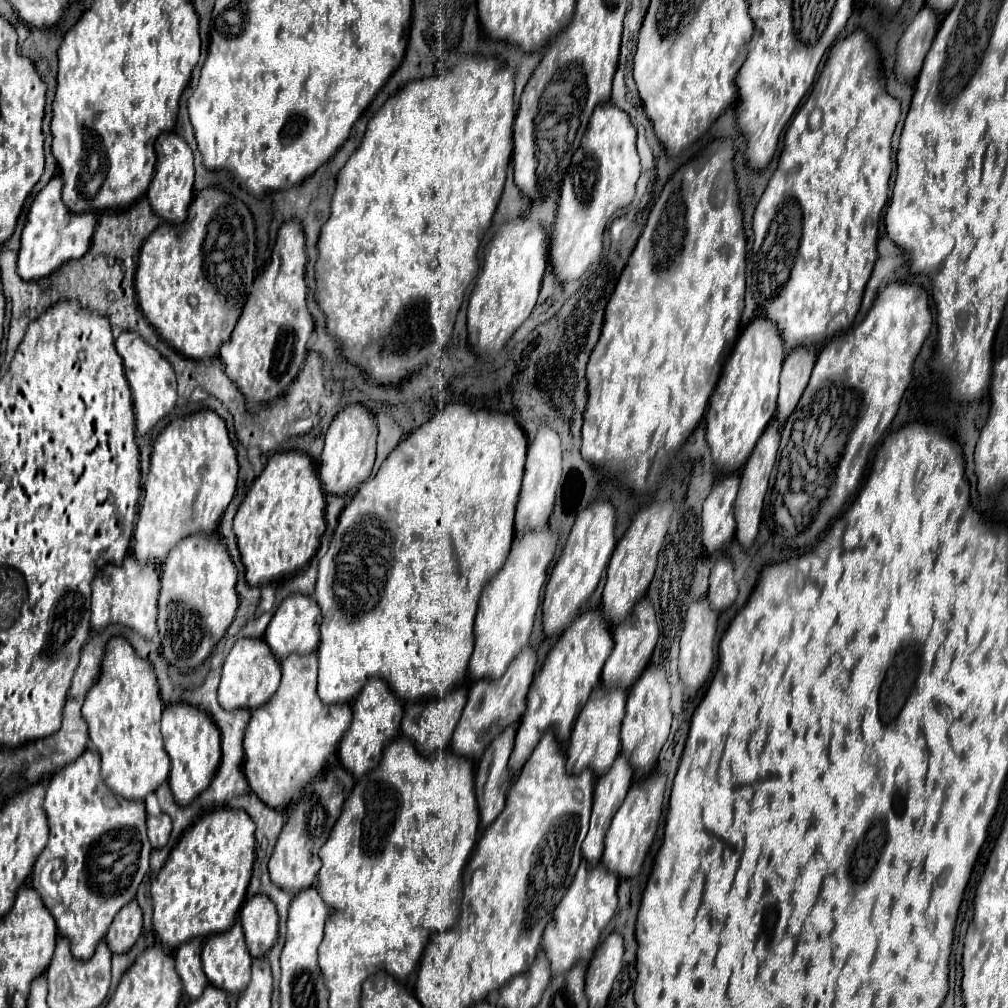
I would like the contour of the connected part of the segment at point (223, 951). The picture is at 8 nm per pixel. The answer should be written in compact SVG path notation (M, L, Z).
M238 921L230 931L206 939L202 949L202 965L214 987L228 993L242 993L246 989L250 981L252 957Z

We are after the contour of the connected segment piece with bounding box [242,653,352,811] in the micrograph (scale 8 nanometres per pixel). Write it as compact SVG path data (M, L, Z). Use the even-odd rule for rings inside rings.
M316 653L310 655L288 655L280 661L282 665L282 681L274 697L252 711L252 717L246 727L244 735L244 773L250 789L272 809L284 811L302 797L302 789L314 781L314 777L320 777L324 769L328 767L330 759L338 751L338 741L342 741L346 729L350 727L352 707L346 703L342 705L324 705L316 695L316 675L318 675L318 657Z

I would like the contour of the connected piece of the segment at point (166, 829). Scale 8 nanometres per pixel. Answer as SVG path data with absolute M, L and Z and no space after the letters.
M166 813L158 817L148 815L148 839L154 849L162 849L168 843L170 831L172 831L172 821Z

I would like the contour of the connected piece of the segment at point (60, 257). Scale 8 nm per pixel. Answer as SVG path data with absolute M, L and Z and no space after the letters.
M52 177L50 183L36 195L30 207L28 221L22 231L22 247L18 253L18 275L26 281L28 279L36 281L48 277L50 273L60 269L66 261L80 259L90 247L94 227L96 227L94 213L78 217L66 209L62 201L62 179Z

